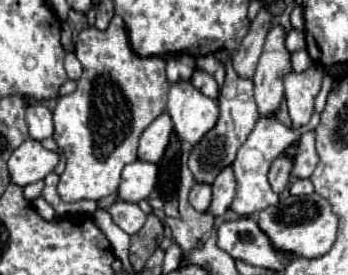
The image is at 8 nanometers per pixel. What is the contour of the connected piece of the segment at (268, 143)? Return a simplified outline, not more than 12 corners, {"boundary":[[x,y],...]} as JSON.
{"boundary":[[260,116],[234,160],[238,216],[278,204],[270,164],[286,150],[292,128]]}

